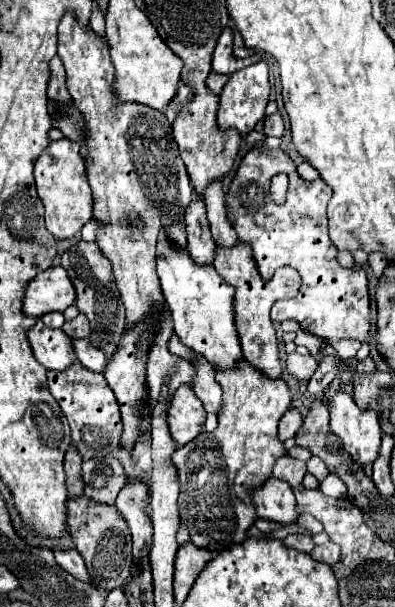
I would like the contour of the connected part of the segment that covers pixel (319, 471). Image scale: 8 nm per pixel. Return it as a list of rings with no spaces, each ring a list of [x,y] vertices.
[[[311,456],[311,458],[309,458],[309,462],[307,462],[307,472],[311,472],[319,482],[323,482],[323,480],[327,478],[327,474],[329,474],[325,462],[323,462],[321,458],[317,458],[317,456]]]

